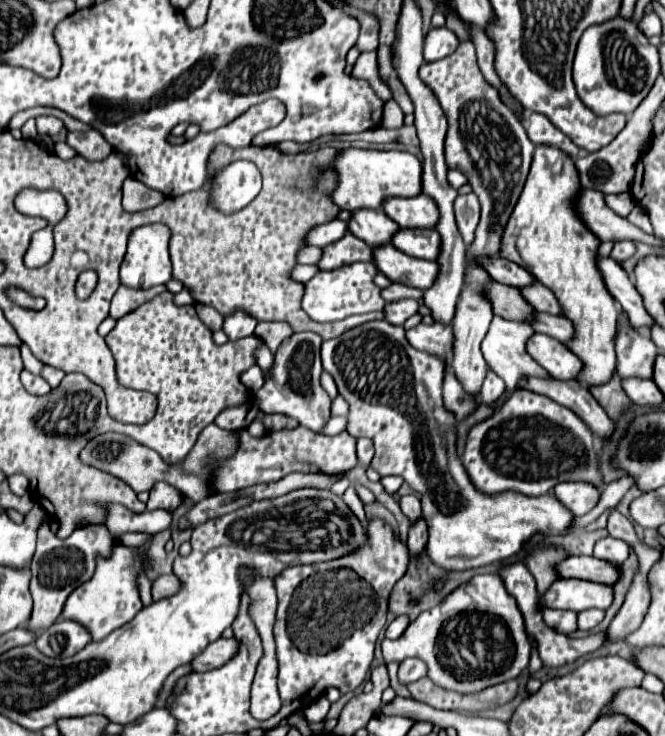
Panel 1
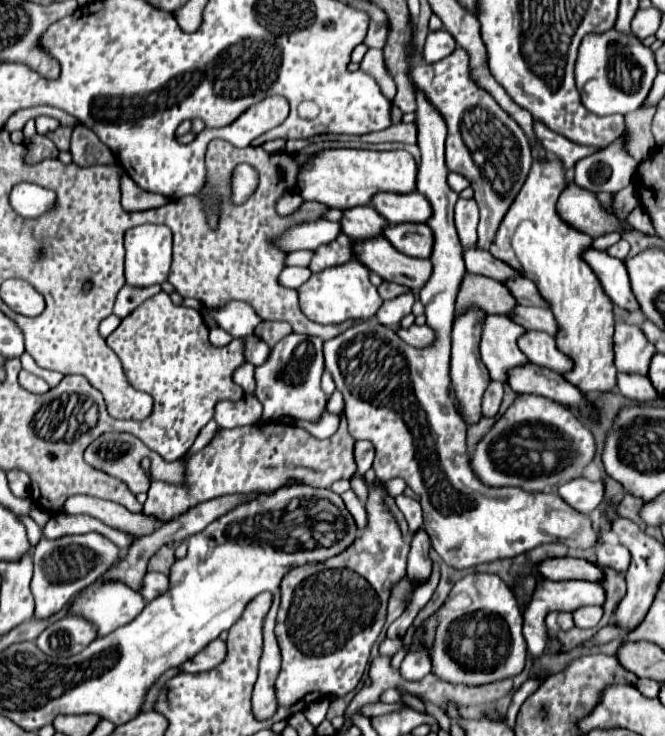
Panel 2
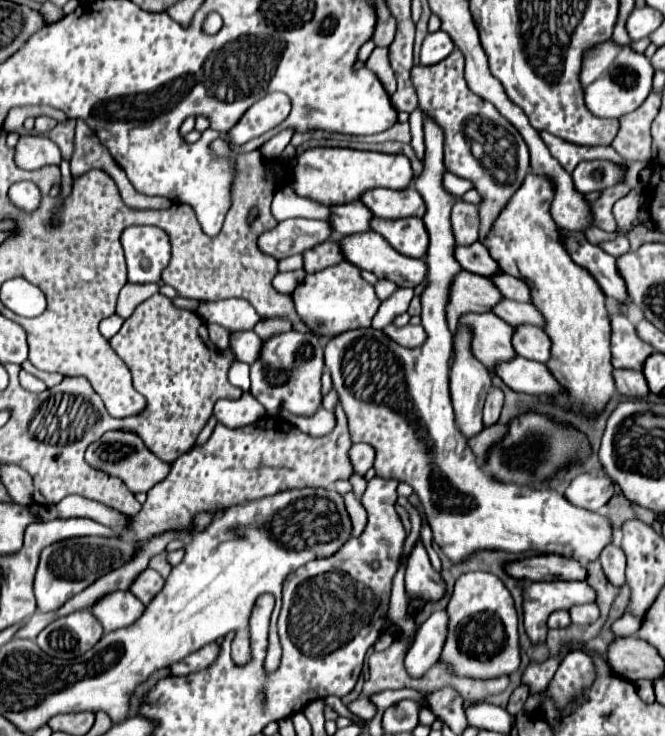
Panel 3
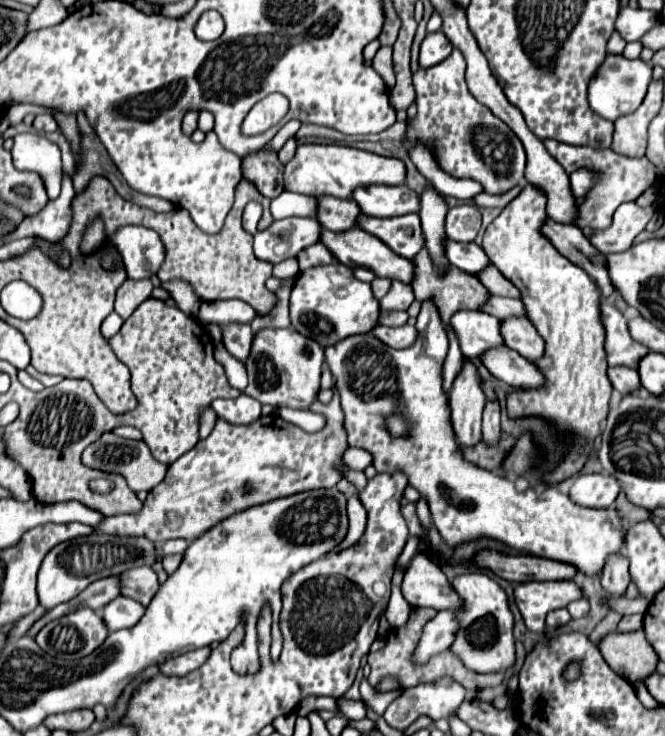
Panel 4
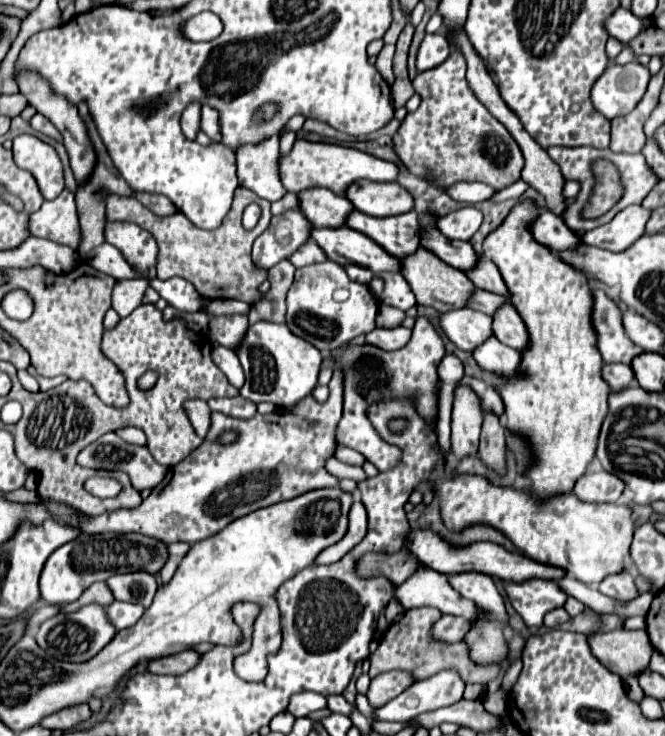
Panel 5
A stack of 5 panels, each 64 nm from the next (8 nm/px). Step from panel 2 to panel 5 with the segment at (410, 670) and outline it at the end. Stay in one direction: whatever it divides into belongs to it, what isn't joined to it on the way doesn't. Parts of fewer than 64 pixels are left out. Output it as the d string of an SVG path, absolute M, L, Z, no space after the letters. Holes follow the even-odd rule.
M442 614L440 620L432 626L430 638L436 640L436 642L454 644L454 642L460 642L464 638L468 628L470 628L470 622L466 618L452 616L452 614Z

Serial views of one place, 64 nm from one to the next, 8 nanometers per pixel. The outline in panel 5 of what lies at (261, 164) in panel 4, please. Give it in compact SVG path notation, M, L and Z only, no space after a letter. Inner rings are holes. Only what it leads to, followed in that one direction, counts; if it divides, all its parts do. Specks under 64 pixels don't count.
M278 136L264 140L258 146L242 146L236 150L238 180L242 186L270 202L284 196L284 186L278 174Z

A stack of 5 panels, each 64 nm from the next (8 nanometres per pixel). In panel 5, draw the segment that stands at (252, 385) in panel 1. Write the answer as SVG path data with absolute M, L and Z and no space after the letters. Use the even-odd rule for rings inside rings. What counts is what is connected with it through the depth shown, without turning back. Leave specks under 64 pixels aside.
M214 344L212 358L218 364L218 368L226 374L226 378L230 380L232 386L236 386L236 388L244 386L244 370L242 370L242 366L238 362L238 356L232 350L226 350L224 346Z

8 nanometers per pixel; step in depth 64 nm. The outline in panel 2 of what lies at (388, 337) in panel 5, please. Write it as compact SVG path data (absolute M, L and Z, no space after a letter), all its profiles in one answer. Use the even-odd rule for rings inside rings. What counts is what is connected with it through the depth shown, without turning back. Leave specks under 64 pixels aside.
M412 324L408 330L400 328L398 334L400 334L400 338L402 338L406 344L410 344L410 346L414 346L414 348L426 348L426 346L434 344L434 340L436 340L434 330L430 330L430 326L426 326L426 324L424 324L424 326Z

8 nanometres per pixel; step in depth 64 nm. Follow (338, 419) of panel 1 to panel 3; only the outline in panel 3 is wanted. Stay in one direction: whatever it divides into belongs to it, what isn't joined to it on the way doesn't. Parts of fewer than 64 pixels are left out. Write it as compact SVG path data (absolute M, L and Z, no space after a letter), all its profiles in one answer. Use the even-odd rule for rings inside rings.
M320 408L320 410L318 410L314 416L310 416L310 418L292 416L292 414L286 414L286 412L282 412L282 416L284 416L286 420L290 420L296 428L300 428L302 432L306 432L306 434L310 434L310 436L326 436L326 434L330 434L330 430L334 430L334 422L336 422L334 412L328 412L328 410L324 410L324 408Z

